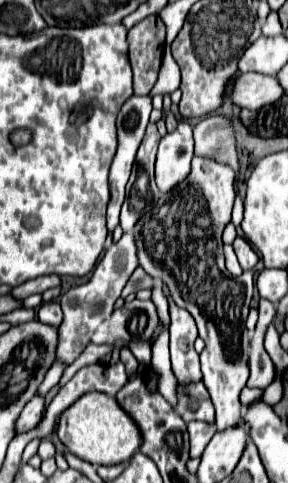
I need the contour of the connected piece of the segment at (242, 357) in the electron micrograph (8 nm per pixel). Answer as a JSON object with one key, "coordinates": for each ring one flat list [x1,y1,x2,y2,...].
{"coordinates":[[194,158,190,176,168,194,168,200,158,200,150,212,146,212,138,220,138,264,150,274,152,278,160,278,164,286,168,286,170,296,176,306,188,310,198,326,200,338,206,342,202,350,202,374,204,386,210,394,210,400,216,410,216,428,226,430,240,424,240,390,246,386,248,380,248,348,250,348,250,332,246,330,244,322,248,316,252,288,254,288,254,274,260,270,258,266,250,272,244,272,244,282,236,284,236,278,224,266,222,254,222,230,230,222,230,212,234,204,234,170,230,166,218,164,206,158]]}

